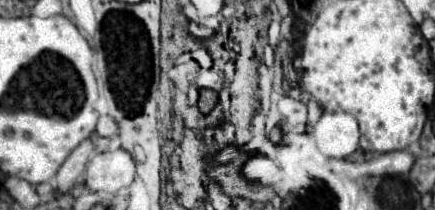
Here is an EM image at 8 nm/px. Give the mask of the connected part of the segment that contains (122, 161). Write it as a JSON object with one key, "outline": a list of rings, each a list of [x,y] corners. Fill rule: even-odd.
{"outline":[[[118,148],[112,152],[102,152],[90,158],[86,166],[84,184],[92,192],[116,194],[122,188],[128,188],[136,178],[136,166],[132,156]]]}

